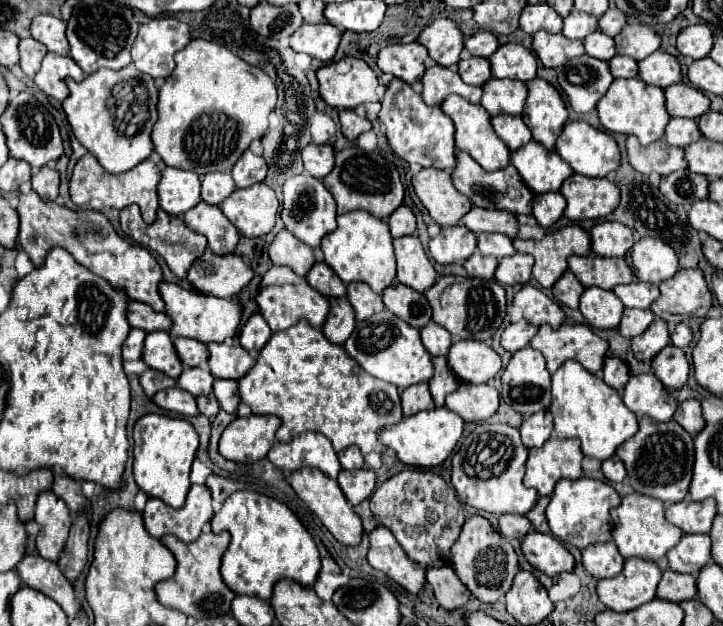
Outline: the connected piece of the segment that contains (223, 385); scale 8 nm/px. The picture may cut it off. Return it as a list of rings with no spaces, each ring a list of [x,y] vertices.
[[[216,379],[214,381],[214,393],[218,397],[220,407],[226,413],[236,413],[238,405],[240,405],[240,393],[238,393],[238,383],[230,381],[230,379]]]

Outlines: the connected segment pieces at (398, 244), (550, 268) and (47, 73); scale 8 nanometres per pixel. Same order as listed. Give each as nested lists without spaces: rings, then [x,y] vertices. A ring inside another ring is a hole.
[[[416,235],[398,237],[394,239],[394,251],[398,259],[396,279],[420,293],[426,293],[436,281],[436,269],[432,267],[420,239]]]
[[[566,225],[556,233],[548,233],[540,241],[514,239],[514,247],[520,253],[528,253],[536,259],[532,275],[542,287],[552,287],[568,269],[568,255],[590,255],[590,235],[580,225]]]
[[[46,53],[42,59],[40,71],[34,75],[34,83],[50,97],[64,101],[68,95],[68,87],[64,83],[66,77],[72,77],[74,81],[82,81],[84,73],[82,69],[74,63],[72,57],[62,57],[56,53]]]

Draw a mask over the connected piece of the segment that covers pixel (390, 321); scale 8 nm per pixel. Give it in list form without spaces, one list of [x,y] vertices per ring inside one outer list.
[[[390,311],[374,313],[370,319],[356,323],[354,333],[344,343],[346,353],[358,361],[358,365],[372,377],[394,383],[398,389],[406,389],[410,385],[430,381],[434,375],[432,357],[422,345],[420,331],[406,325],[406,321],[394,317]]]

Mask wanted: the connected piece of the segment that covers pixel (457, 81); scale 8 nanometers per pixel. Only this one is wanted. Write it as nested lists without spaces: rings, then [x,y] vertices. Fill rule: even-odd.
[[[428,67],[422,77],[422,97],[426,105],[440,105],[448,95],[456,93],[470,103],[480,103],[482,99],[482,87],[470,87],[466,85],[456,71],[450,71],[448,67]]]

